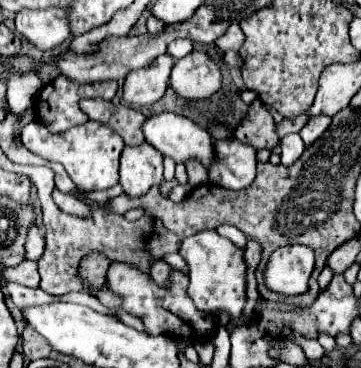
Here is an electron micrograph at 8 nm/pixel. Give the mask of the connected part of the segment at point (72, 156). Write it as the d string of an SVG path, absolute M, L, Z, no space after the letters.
M32 121L22 129L22 143L42 159L62 163L70 179L84 191L100 191L118 183L118 157L124 149L124 139L98 121L86 121L62 133L52 133L42 123Z

